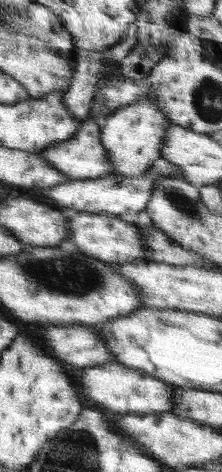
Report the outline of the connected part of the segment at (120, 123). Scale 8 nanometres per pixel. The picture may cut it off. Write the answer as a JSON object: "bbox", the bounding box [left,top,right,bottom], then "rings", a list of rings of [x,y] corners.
{"bbox":[100,94,171,176],"rings":[[[154,94],[140,96],[138,100],[118,108],[110,118],[106,118],[105,124],[101,126],[100,142],[106,148],[108,156],[110,156],[110,162],[114,166],[114,175],[138,176],[150,169],[153,161],[160,157],[160,149],[164,147],[164,135],[170,129],[170,123],[171,121],[168,119],[168,116],[160,110],[158,100],[156,100]]]}

